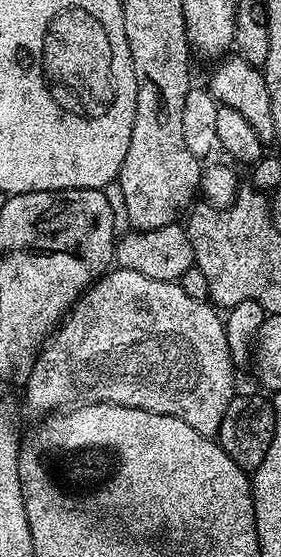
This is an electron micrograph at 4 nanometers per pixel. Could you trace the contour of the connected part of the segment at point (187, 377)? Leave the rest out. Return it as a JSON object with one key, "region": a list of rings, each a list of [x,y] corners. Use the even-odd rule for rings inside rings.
{"region":[[[122,267],[106,270],[70,307],[63,322],[44,342],[31,377],[23,386],[24,410],[26,407],[37,417],[45,417],[74,405],[114,403],[179,417],[195,433],[216,436],[223,413],[227,413],[227,405],[231,405],[235,394],[233,354],[227,345],[225,320],[217,314],[216,306],[187,297],[180,282],[155,281]]]}

